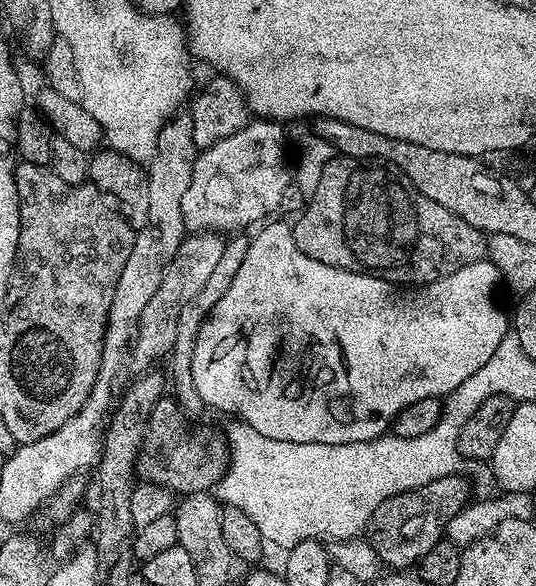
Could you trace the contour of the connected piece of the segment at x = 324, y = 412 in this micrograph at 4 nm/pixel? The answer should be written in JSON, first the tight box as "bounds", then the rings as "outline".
{"bounds":[193,220,505,445],"outline":[[[268,220],[258,230],[260,233],[255,238],[250,238],[241,271],[233,275],[229,291],[221,295],[221,303],[213,307],[197,335],[197,343],[193,347],[193,383],[197,383],[197,395],[201,395],[204,406],[211,408],[212,405],[223,413],[236,413],[240,422],[253,427],[261,435],[278,441],[326,445],[375,441],[390,430],[396,413],[409,407],[409,403],[417,403],[417,399],[430,397],[446,398],[448,393],[461,387],[461,383],[465,383],[465,379],[469,379],[473,371],[485,367],[493,351],[497,351],[501,339],[505,336],[505,329],[503,313],[495,302],[495,284],[498,286],[501,278],[499,269],[490,259],[469,263],[469,267],[461,267],[461,271],[453,271],[453,275],[445,275],[428,285],[402,289],[383,277],[329,267],[325,263],[317,263],[317,259],[309,259],[309,255],[305,255],[297,247],[291,234],[292,226],[288,222],[286,225],[283,221],[275,220]]]}

